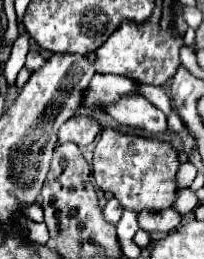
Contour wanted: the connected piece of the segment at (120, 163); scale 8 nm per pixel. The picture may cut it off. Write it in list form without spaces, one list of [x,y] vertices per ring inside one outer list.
[[[104,129],[94,149],[92,175],[102,191],[114,193],[120,205],[128,211],[140,213],[142,209],[162,211],[168,209],[176,197],[176,171],[178,153],[158,139],[142,139],[134,135],[122,135],[114,129]]]

